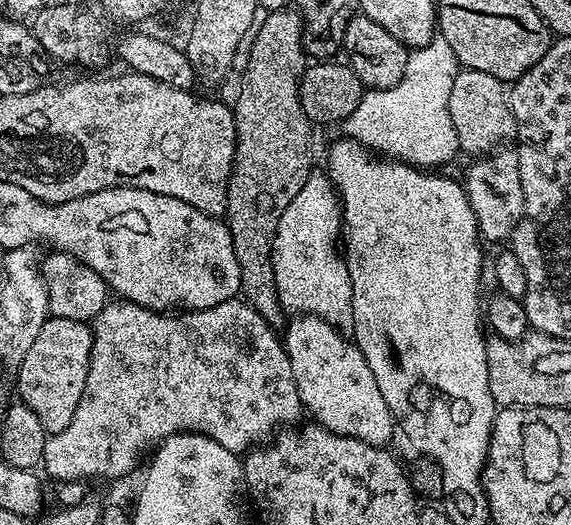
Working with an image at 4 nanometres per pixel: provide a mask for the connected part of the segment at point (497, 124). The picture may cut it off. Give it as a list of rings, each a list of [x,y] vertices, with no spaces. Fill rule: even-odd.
[[[459,68],[452,83],[452,95],[448,95],[448,111],[452,111],[452,123],[456,123],[456,139],[463,154],[485,155],[505,146],[515,136],[514,116],[510,110],[507,90],[503,82],[492,75],[475,69]]]

